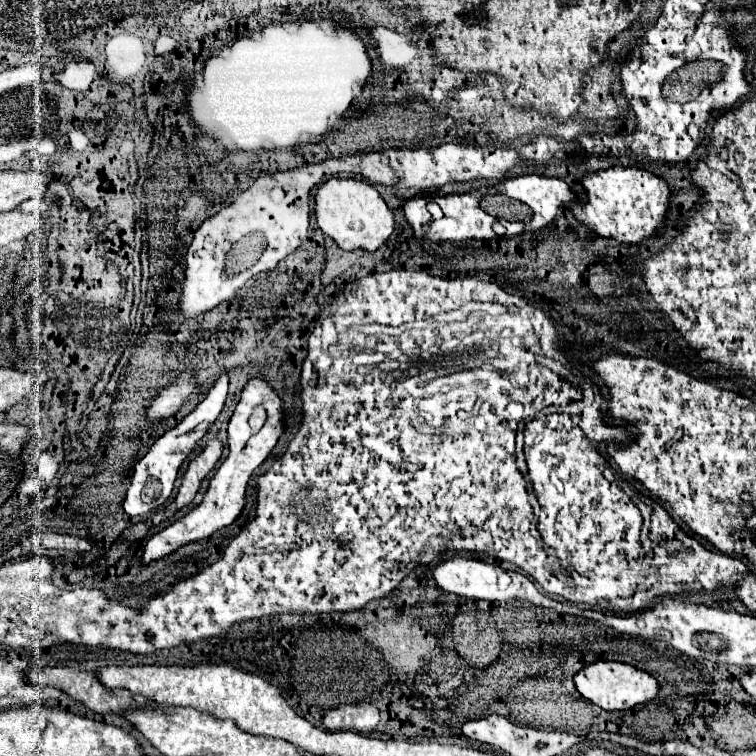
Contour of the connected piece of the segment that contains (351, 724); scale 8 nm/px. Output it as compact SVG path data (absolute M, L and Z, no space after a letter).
M357 703L357 705L341 705L323 715L323 725L329 731L349 729L355 733L371 733L379 723L379 709L373 703Z

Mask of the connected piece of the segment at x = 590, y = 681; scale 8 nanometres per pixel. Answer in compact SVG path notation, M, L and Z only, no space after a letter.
M597 661L597 663L587 665L585 669L581 669L575 675L575 687L585 699L589 699L591 703L595 703L607 711L631 709L631 707L635 707L639 703L647 703L659 695L659 683L651 673L641 671L627 663L617 663L617 661Z

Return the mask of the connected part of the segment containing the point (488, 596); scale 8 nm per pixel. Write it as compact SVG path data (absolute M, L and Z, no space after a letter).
M451 557L451 559L443 561L433 571L433 577L443 591L455 593L455 595L467 597L467 599L483 599L483 601L491 601L491 603L505 603L505 601L513 601L517 597L537 595L535 585L525 575L521 575L517 571L511 571L511 575L507 575L499 565L489 565L489 563L483 563L479 559L469 559L469 557Z

